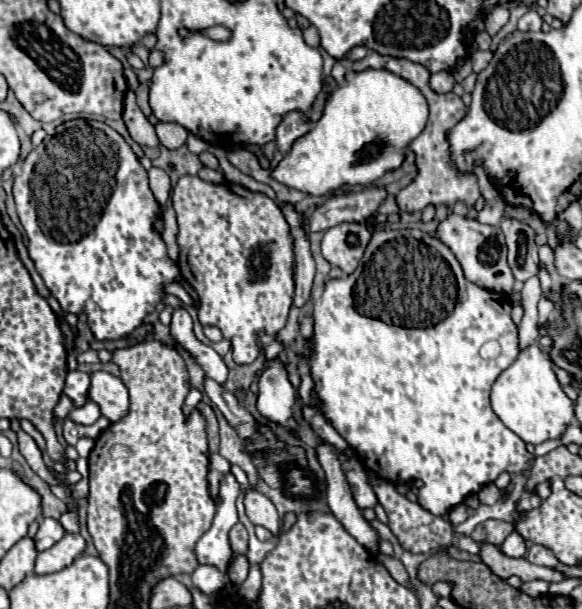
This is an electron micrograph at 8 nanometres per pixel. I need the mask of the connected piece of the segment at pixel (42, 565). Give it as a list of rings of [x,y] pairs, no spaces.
[[[65,533],[53,547],[41,551],[35,559],[35,573],[47,575],[69,567],[85,551],[85,539],[79,533]]]

